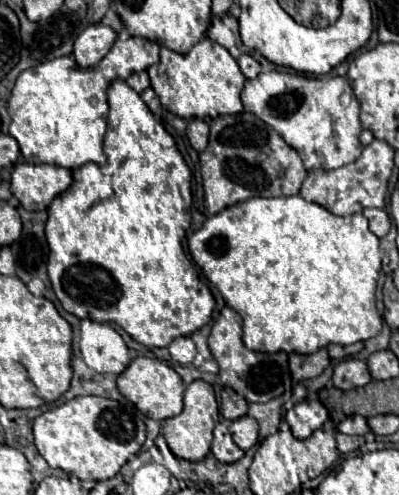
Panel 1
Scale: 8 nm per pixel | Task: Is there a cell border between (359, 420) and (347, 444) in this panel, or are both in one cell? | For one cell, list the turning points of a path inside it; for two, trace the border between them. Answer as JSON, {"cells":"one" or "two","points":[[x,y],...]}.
{"cells":"two","points":[[335,431],[344,433],[345,435],[364,436]]}

